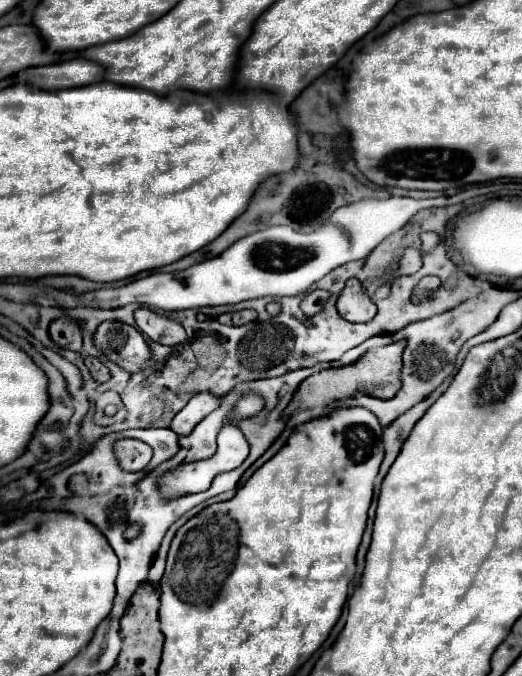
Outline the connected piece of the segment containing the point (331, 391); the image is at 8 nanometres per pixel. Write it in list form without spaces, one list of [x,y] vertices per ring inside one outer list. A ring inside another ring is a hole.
[[[399,341],[399,343],[387,345],[379,351],[371,351],[371,355],[363,355],[363,359],[359,359],[359,363],[339,367],[339,369],[327,369],[323,373],[315,373],[315,375],[307,377],[299,385],[299,389],[295,391],[291,403],[287,405],[287,409],[281,415],[291,417],[299,411],[325,407],[331,401],[339,401],[339,399],[347,399],[347,397],[355,397],[355,395],[371,395],[371,397],[377,397],[377,399],[391,399],[401,387],[399,371],[401,371],[403,347],[405,347],[405,343]],[[385,361],[391,361],[391,363],[385,363]]]

